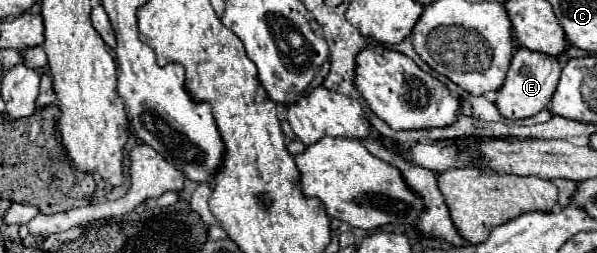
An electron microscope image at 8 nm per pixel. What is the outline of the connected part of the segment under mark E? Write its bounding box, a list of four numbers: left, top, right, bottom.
[496,48,560,120]

